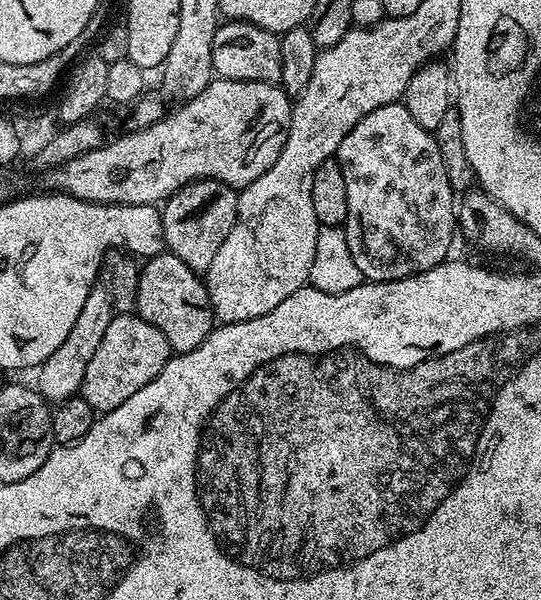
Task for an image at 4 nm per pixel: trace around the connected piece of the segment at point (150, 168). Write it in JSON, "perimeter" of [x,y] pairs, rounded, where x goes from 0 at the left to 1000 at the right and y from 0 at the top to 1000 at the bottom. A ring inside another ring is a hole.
{"perimeter":[[[390,132],[370,158],[335,170],[323,188],[320,183],[264,215],[233,218],[227,228],[198,233],[183,248],[91,283],[83,313],[179,342],[292,342],[357,302],[405,302],[445,318],[510,272],[532,232],[538,180],[540,165],[519,140]]]}

